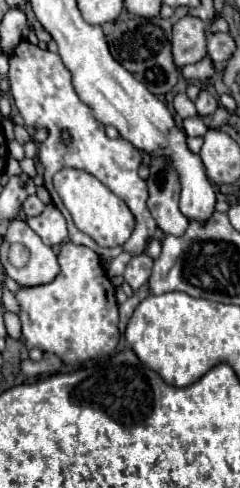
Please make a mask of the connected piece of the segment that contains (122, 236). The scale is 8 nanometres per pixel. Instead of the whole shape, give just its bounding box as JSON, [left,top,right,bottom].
[54,167,134,246]

